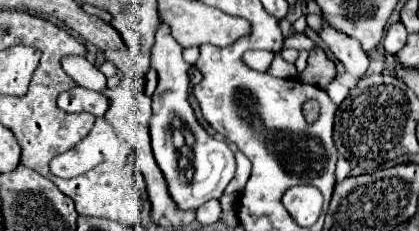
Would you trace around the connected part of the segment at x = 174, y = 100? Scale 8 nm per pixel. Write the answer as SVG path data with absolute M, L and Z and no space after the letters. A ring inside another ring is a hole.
M160 24L158 32L156 32L156 42L152 48L152 66L158 72L158 88L152 96L152 118L150 118L150 138L152 138L152 152L156 156L156 164L162 170L166 184L168 184L168 192L172 196L172 200L176 202L176 206L180 210L198 210L206 200L212 198L220 198L224 188L228 186L228 182L234 178L234 170L236 170L236 162L234 162L234 154L228 148L226 142L212 138L196 120L190 104L188 104L188 86L190 86L190 78L188 78L188 70L190 64L184 62L182 58L182 46L170 36L170 30L166 24Z

